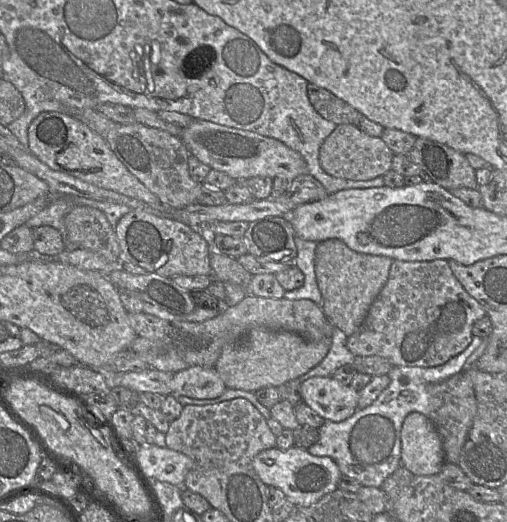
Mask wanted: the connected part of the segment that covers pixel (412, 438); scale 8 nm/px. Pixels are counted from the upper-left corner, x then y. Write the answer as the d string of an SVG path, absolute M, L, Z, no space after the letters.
M419 413L408 414L401 430L401 466L412 474L438 474L445 464L442 439L429 417Z

